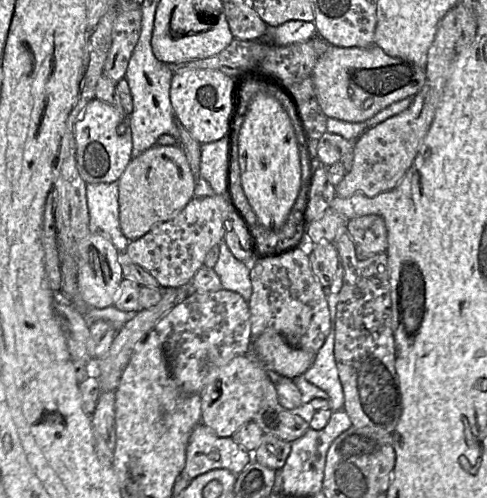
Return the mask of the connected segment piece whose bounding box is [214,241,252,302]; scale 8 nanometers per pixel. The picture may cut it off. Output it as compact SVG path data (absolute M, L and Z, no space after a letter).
M224 241L219 246L219 258L214 270L220 278L222 288L238 293L249 302L252 294L250 269L233 256Z

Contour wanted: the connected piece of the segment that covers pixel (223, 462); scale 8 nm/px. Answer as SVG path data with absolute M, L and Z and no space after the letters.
M203 423L192 431L186 449L186 463L180 476L192 480L215 469L227 469L238 475L253 461L253 455L237 445L231 437L219 437Z

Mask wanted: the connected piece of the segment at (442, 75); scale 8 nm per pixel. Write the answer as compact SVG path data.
M454 7L441 20L434 42L428 51L425 84L413 96L409 108L366 131L355 141L352 153L353 165L342 181L335 186L337 197L347 198L352 195L373 197L390 191L397 186L412 166L433 122L452 64L457 56L456 19L457 13Z

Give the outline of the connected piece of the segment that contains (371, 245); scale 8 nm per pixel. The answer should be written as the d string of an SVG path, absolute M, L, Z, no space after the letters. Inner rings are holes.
M367 215L347 220L345 231L355 244L356 256L359 260L386 253L387 228L380 216Z

